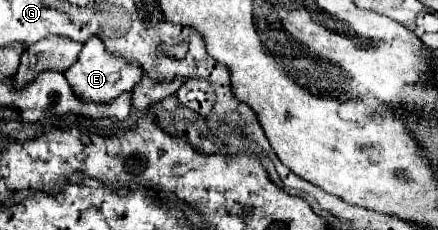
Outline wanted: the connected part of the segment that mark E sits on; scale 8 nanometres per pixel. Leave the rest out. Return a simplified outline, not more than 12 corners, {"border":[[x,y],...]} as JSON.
{"border":[[89,38],[65,70],[83,102],[109,104],[143,70]]}

